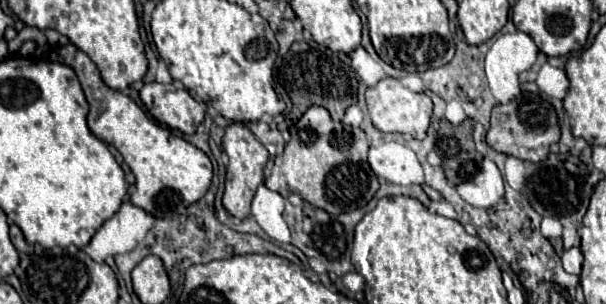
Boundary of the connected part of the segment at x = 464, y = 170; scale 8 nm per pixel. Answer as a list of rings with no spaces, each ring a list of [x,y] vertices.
[[[441,119],[441,127],[437,131],[437,149],[441,153],[445,177],[451,185],[469,181],[471,177],[475,177],[475,173],[479,173],[479,165],[483,157],[473,143],[471,119],[459,127]]]

